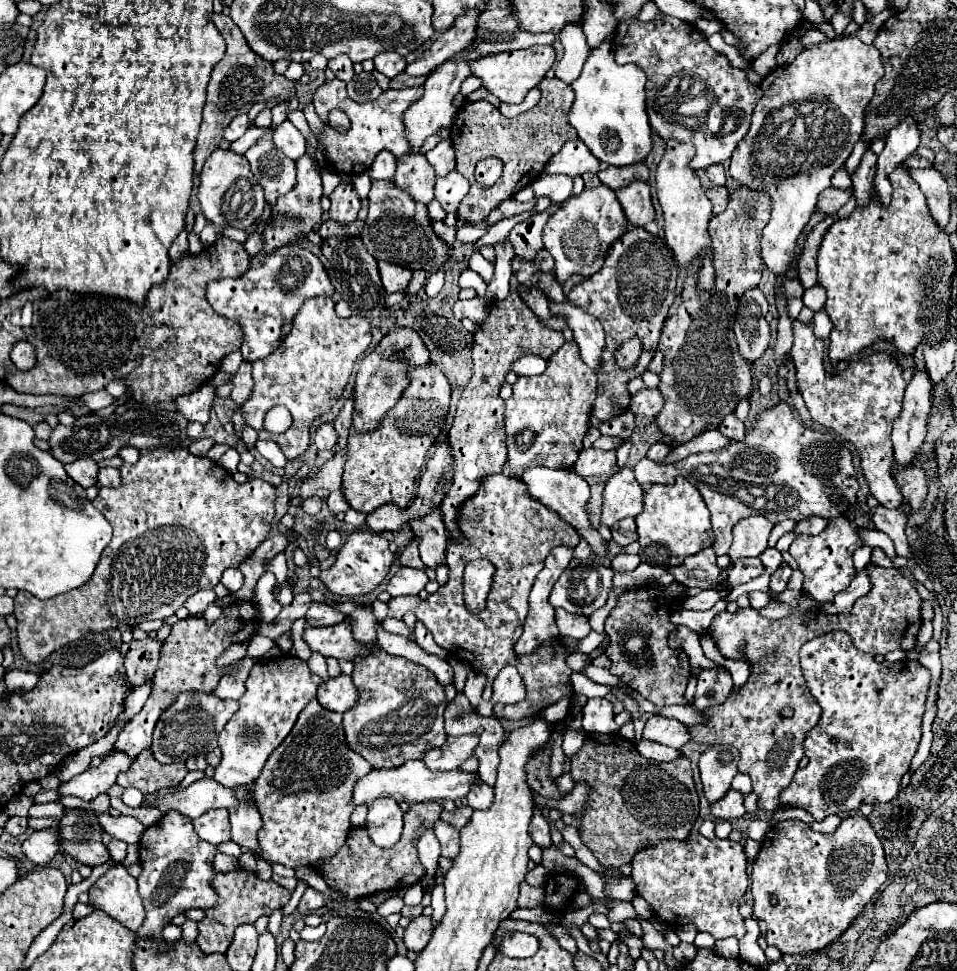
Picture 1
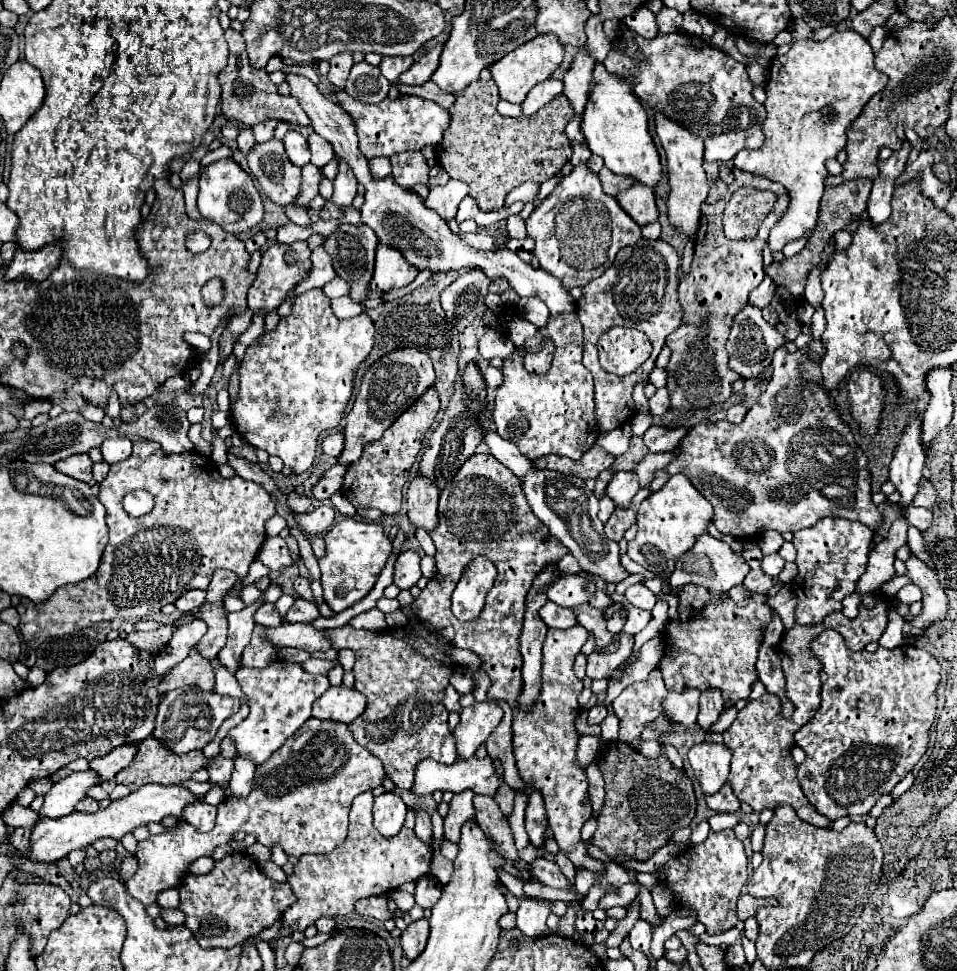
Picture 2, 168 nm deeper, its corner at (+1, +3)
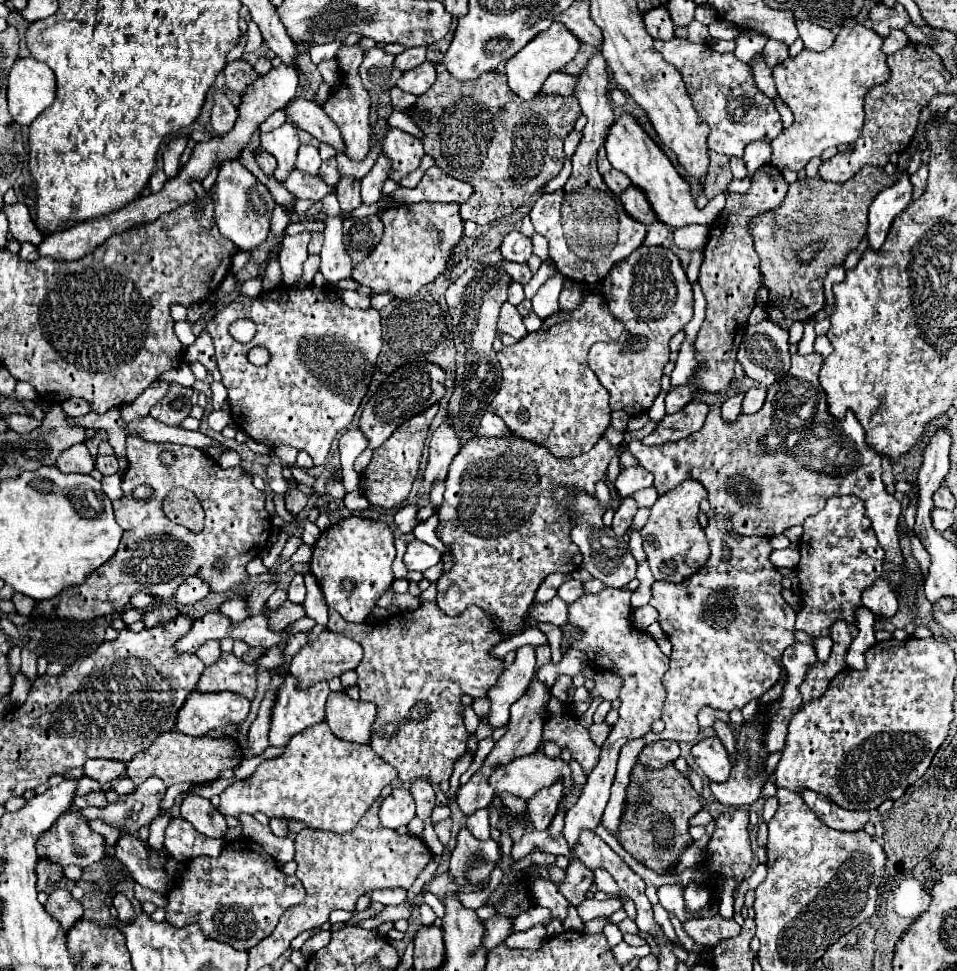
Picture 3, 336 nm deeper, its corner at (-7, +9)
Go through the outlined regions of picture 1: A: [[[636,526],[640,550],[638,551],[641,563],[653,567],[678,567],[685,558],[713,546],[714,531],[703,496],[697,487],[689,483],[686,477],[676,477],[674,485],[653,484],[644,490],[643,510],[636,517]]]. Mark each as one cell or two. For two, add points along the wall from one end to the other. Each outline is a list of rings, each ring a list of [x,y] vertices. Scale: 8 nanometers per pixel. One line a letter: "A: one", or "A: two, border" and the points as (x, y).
A: one

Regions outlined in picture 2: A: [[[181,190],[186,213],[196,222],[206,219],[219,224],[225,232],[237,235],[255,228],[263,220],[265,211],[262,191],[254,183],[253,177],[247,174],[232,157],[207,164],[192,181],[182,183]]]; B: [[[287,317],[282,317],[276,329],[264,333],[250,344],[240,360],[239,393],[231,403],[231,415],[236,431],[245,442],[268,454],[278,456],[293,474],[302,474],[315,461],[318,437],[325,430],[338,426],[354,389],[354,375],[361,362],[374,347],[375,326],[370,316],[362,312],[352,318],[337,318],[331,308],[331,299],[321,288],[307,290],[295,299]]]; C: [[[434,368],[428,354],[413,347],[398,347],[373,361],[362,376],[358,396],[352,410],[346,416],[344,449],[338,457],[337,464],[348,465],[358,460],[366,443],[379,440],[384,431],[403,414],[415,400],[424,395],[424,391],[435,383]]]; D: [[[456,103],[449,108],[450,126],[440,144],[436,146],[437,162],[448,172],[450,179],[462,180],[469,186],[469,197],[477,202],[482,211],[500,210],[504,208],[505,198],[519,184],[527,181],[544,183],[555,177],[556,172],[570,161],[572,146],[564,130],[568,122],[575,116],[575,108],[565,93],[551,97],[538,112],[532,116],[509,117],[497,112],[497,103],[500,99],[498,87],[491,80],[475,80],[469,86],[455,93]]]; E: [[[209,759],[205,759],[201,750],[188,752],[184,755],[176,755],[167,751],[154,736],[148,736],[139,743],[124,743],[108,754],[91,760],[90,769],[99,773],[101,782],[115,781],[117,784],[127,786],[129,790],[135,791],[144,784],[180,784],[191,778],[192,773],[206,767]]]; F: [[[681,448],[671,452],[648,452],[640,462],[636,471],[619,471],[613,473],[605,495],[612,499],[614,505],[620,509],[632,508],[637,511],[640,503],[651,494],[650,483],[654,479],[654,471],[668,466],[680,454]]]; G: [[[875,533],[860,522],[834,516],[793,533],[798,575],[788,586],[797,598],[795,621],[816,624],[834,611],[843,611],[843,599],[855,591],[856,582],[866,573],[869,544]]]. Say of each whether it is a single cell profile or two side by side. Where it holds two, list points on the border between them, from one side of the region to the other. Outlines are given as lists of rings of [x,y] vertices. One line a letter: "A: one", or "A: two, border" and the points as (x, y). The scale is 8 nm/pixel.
A: two, border (199, 175), (196, 181), (196, 205), (199, 212), (205, 218)
B: one
C: one
D: one
E: two, border (139, 743), (135, 756), (115, 775), (115, 780)
F: two, border (636, 471), (639, 487), (632, 499), (631, 507)
G: one

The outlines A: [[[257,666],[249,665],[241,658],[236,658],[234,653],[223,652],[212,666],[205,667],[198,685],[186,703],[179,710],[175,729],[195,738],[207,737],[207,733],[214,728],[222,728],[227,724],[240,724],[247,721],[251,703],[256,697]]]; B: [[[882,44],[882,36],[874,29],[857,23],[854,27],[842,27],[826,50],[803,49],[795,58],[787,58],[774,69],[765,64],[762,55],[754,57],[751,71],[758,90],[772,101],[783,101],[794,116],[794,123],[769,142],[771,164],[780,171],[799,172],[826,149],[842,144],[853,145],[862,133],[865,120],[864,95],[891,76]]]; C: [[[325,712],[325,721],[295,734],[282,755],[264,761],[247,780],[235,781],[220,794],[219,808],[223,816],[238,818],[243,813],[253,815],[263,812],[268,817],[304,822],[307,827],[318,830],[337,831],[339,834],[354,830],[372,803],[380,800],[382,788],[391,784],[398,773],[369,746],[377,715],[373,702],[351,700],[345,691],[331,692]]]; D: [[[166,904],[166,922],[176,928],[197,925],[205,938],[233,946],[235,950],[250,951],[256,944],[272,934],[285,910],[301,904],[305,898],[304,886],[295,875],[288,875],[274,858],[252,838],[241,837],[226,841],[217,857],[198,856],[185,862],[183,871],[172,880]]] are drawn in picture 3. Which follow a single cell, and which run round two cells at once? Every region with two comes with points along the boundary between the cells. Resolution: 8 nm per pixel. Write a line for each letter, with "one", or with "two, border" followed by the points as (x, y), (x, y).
A: two, border (195, 688), (198, 692), (240, 693), (251, 702)
B: two, border (772, 68), (771, 77), (779, 99)
C: two, border (326, 721), (328, 728), (337, 737), (356, 744), (368, 745)
D: one

